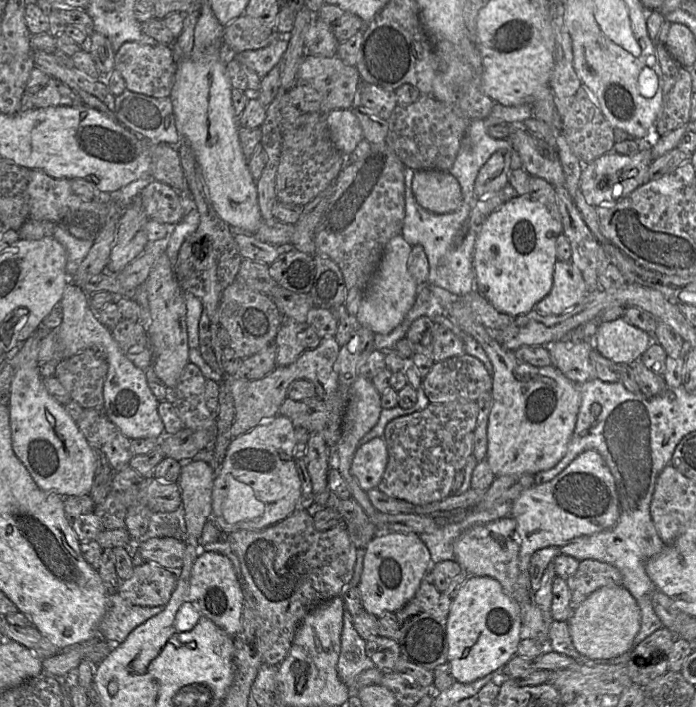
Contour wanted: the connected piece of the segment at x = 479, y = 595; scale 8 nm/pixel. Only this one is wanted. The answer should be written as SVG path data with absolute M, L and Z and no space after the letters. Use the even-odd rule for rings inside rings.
M469 576L454 587L455 594L450 603L449 611L446 618L446 637L448 643L447 661L451 666L453 677L457 682L470 683L478 678L486 676L487 674L499 668L502 668L516 654L518 643L521 640L521 613L517 602L504 591L499 581L489 576Z

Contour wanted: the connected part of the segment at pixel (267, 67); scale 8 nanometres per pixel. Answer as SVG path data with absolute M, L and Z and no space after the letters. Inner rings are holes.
M288 36L280 37L268 46L257 50L246 50L236 55L236 59L252 67L260 78L265 77L277 65L288 48Z

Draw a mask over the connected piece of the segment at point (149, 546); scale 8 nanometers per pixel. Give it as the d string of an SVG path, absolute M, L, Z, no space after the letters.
M154 537L138 545L138 553L146 562L154 562L177 575L180 572L186 544L173 537Z

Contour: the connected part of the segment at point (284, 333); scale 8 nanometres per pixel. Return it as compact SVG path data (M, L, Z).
M284 318L275 337L276 367L285 367L293 364L306 351L299 341L302 324L292 318Z

